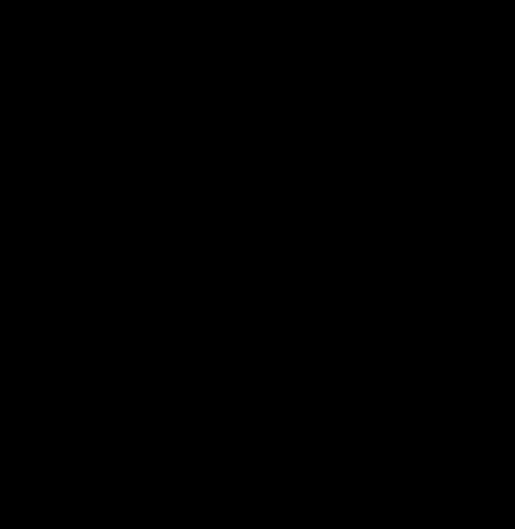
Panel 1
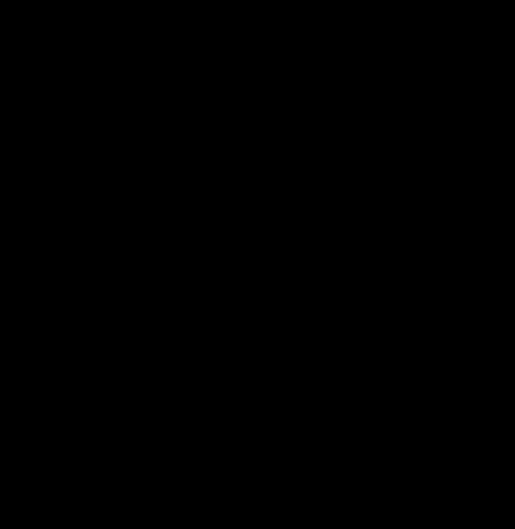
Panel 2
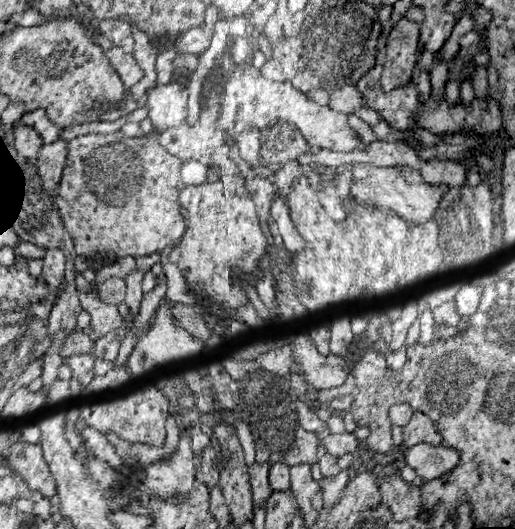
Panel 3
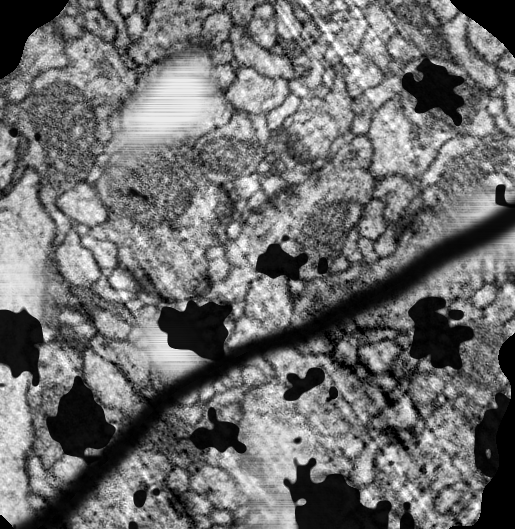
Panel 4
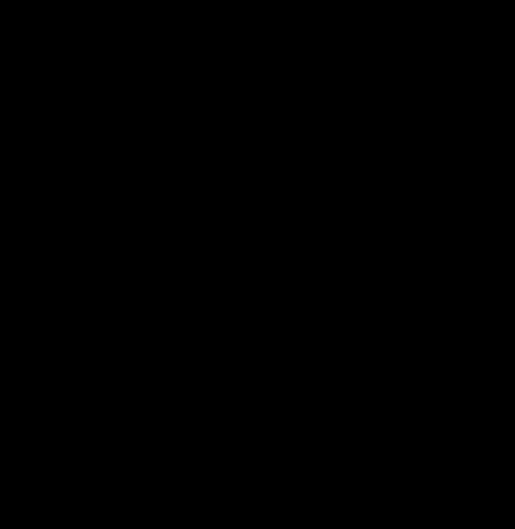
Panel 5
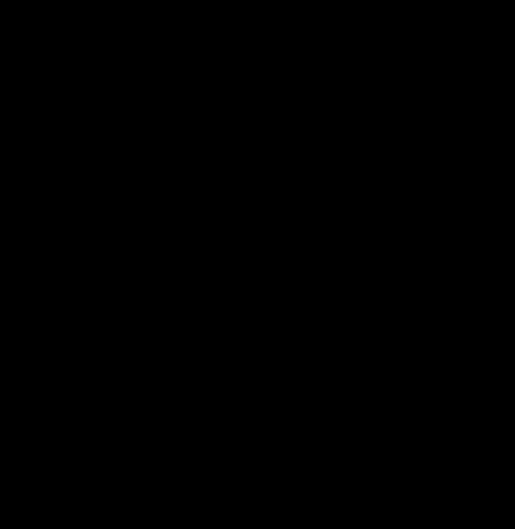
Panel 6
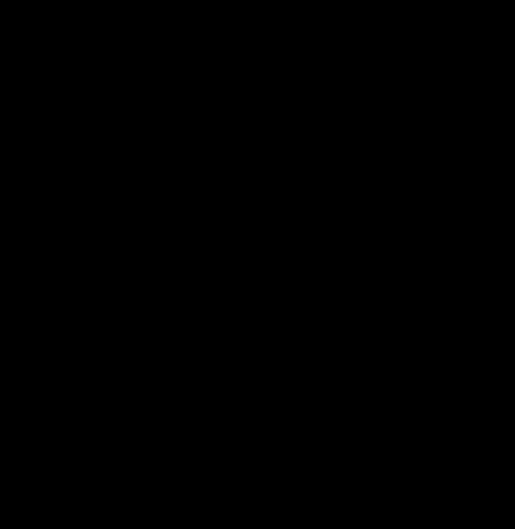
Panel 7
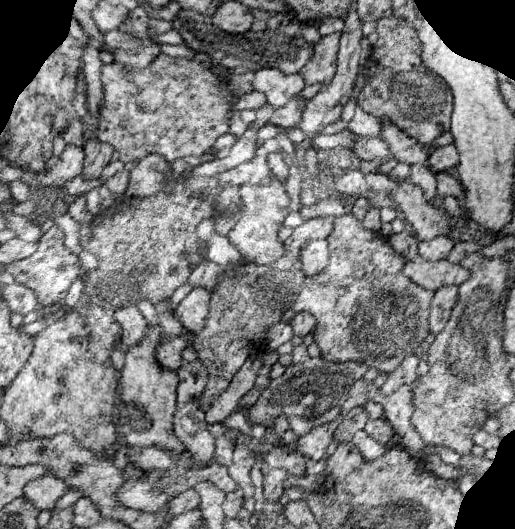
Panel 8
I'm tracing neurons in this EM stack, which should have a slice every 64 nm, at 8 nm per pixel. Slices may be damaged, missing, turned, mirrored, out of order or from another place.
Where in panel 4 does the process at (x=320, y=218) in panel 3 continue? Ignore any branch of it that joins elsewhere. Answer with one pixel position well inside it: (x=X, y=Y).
(x=164, y=211)

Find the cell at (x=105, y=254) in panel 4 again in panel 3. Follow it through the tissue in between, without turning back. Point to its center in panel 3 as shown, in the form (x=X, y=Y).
(x=436, y=172)

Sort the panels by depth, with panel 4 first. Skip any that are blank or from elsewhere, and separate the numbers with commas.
4, 8, 3

